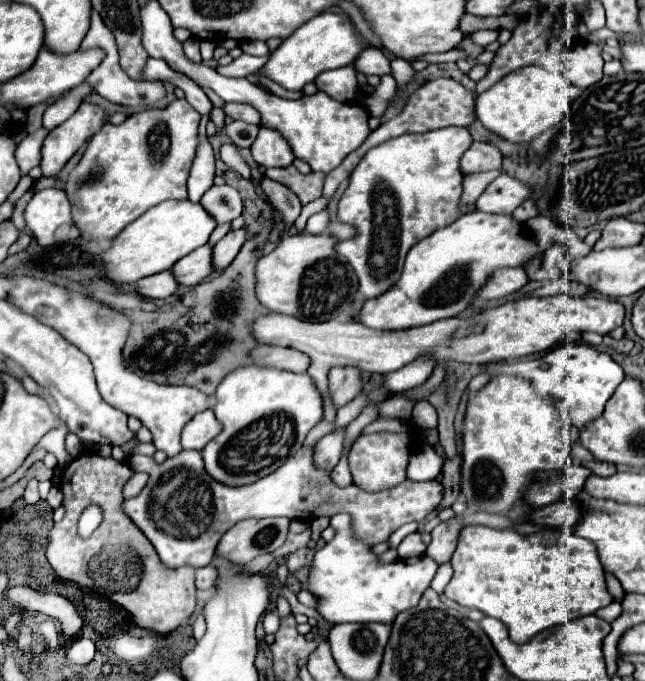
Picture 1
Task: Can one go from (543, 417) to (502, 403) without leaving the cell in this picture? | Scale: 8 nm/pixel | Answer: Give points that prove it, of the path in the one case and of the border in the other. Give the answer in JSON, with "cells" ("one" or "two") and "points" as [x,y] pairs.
{"cells":"one","points":[[522,409]]}

